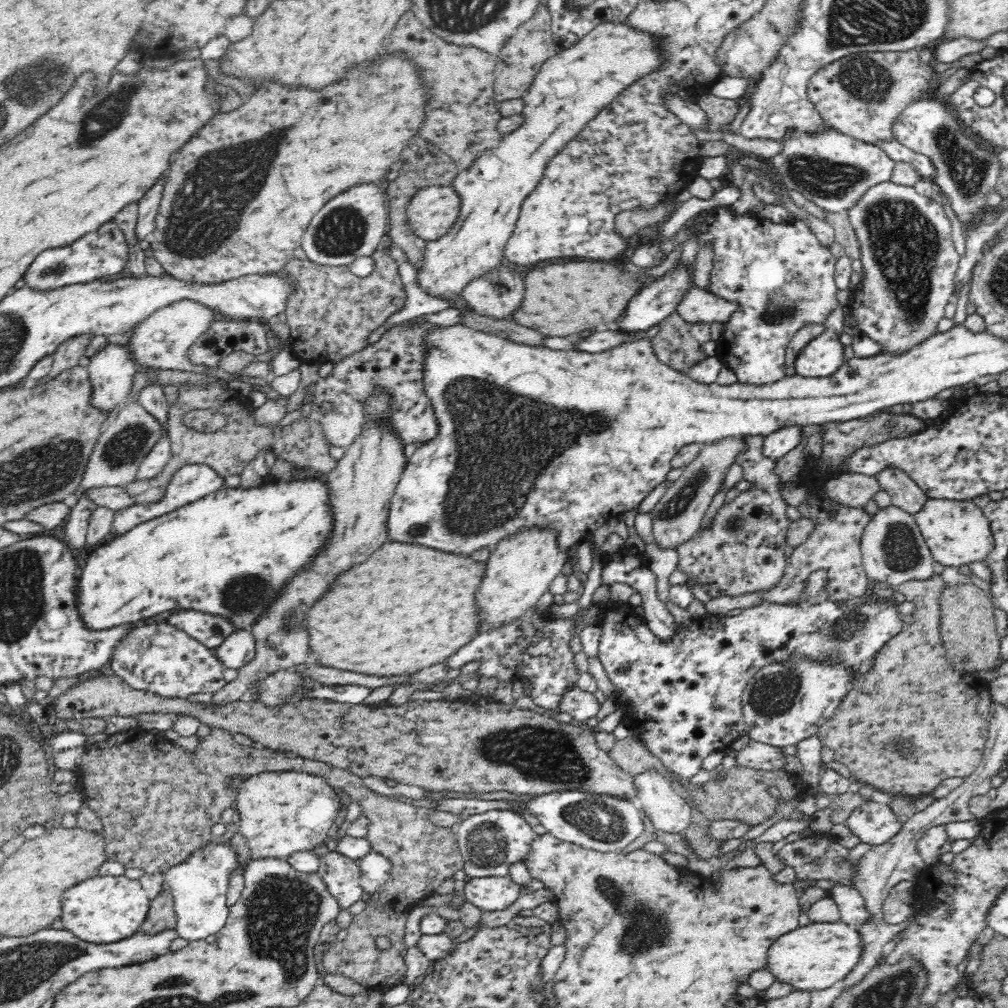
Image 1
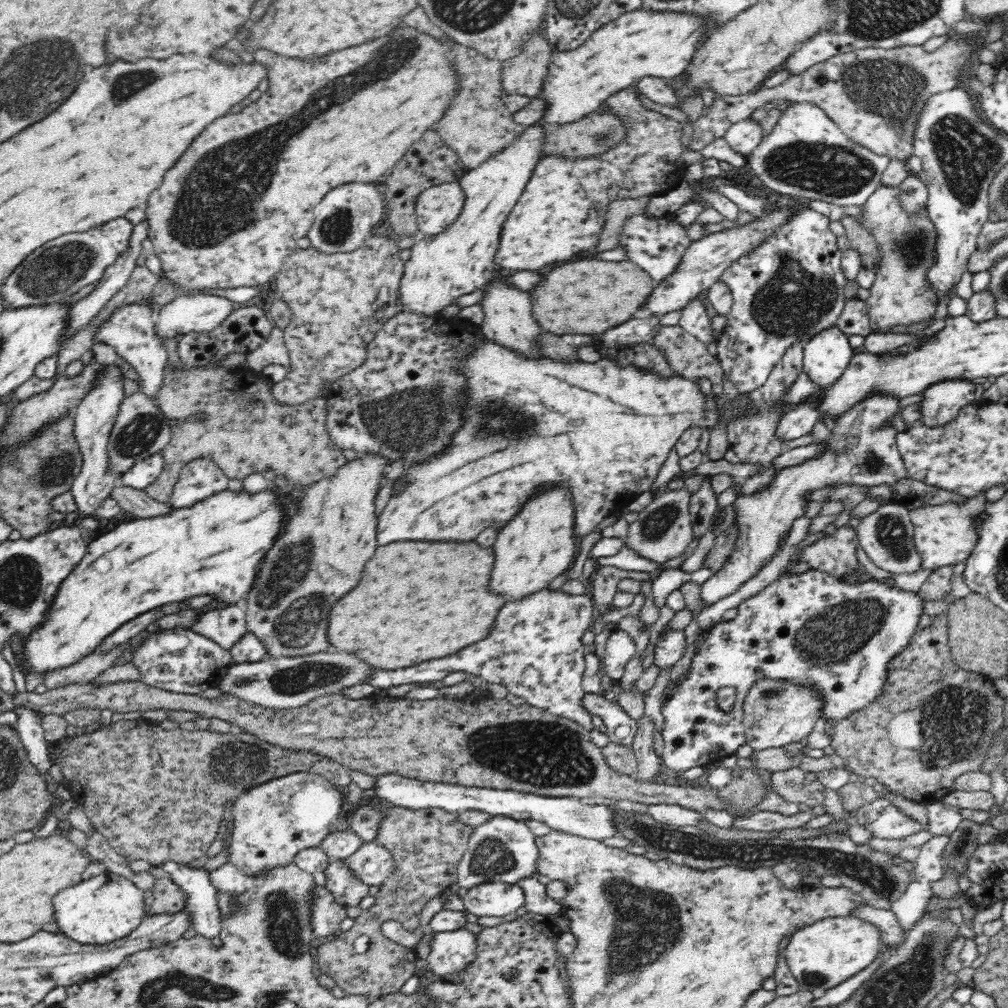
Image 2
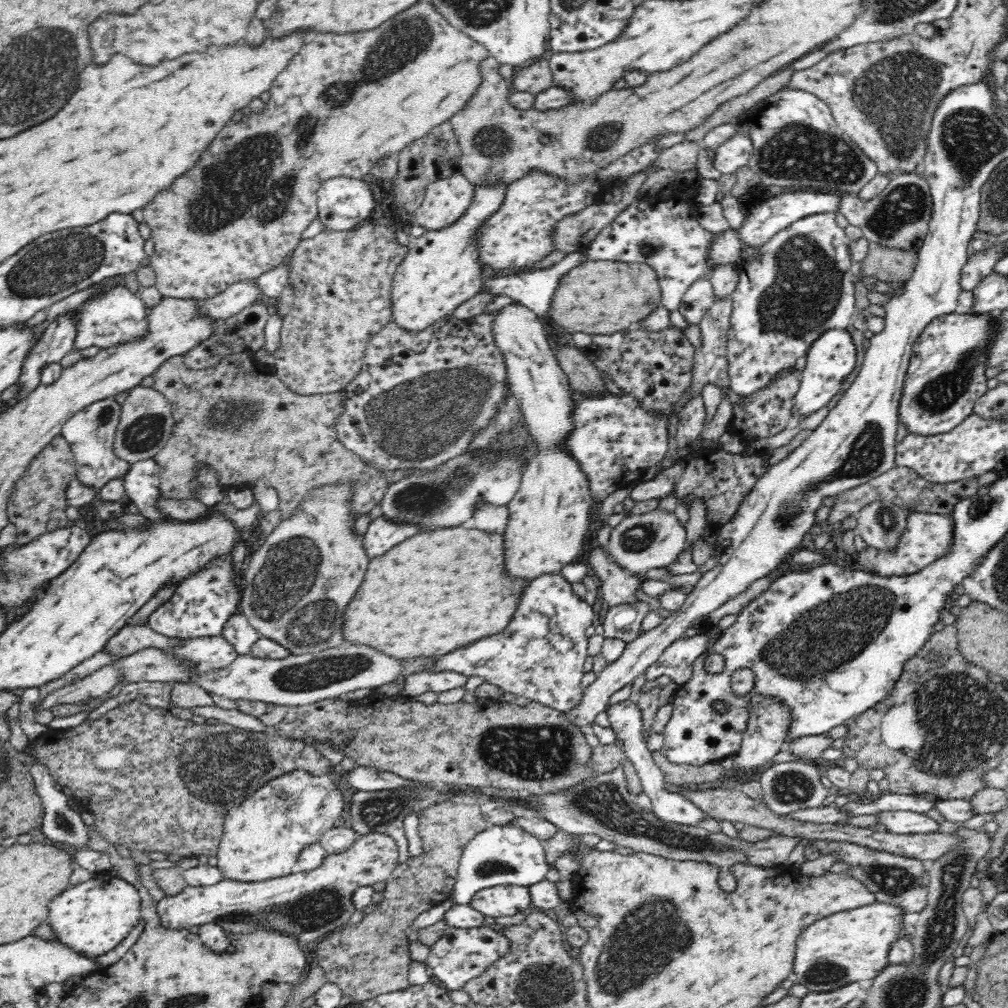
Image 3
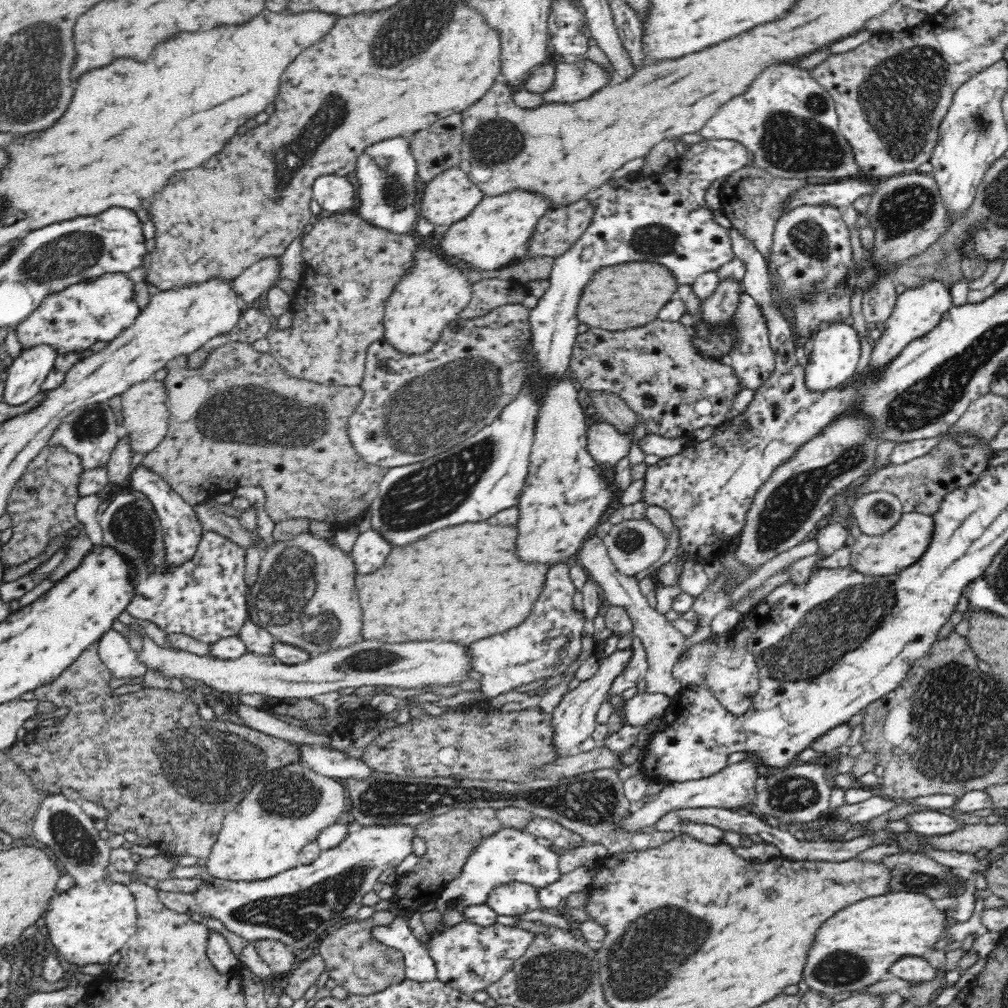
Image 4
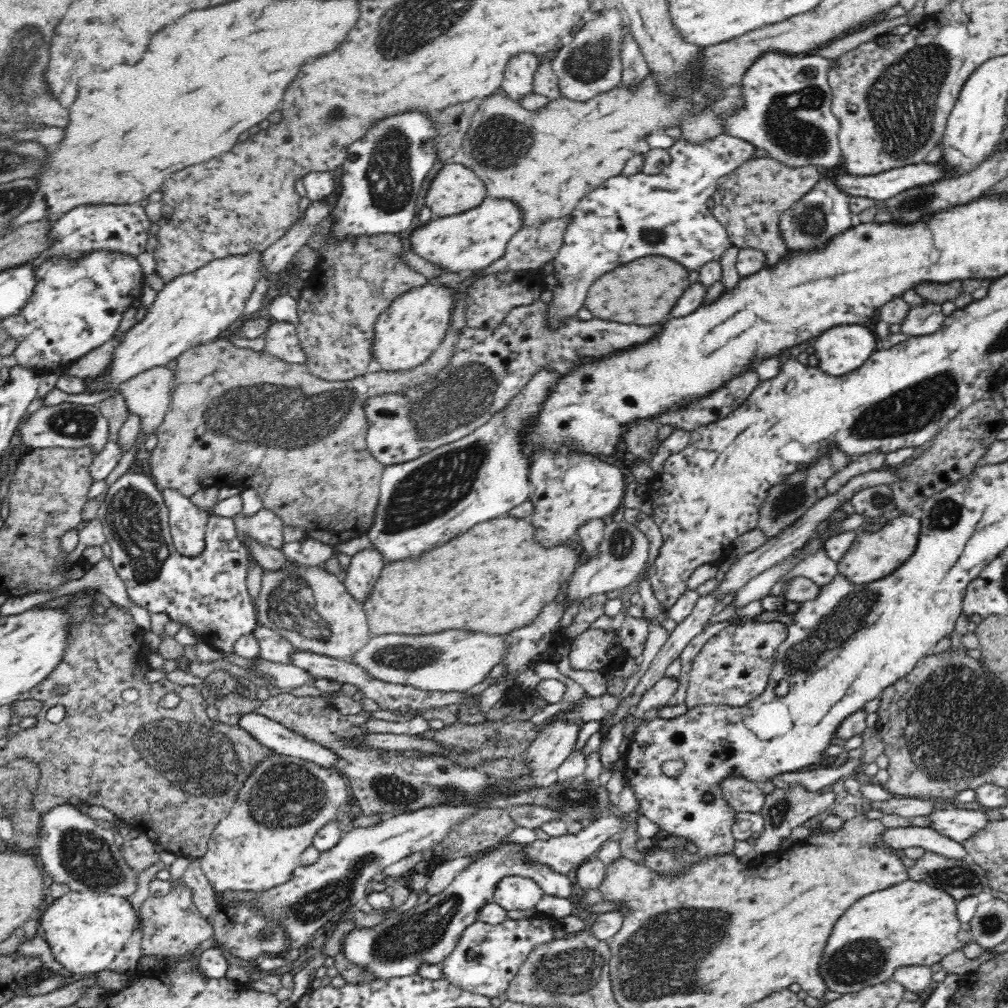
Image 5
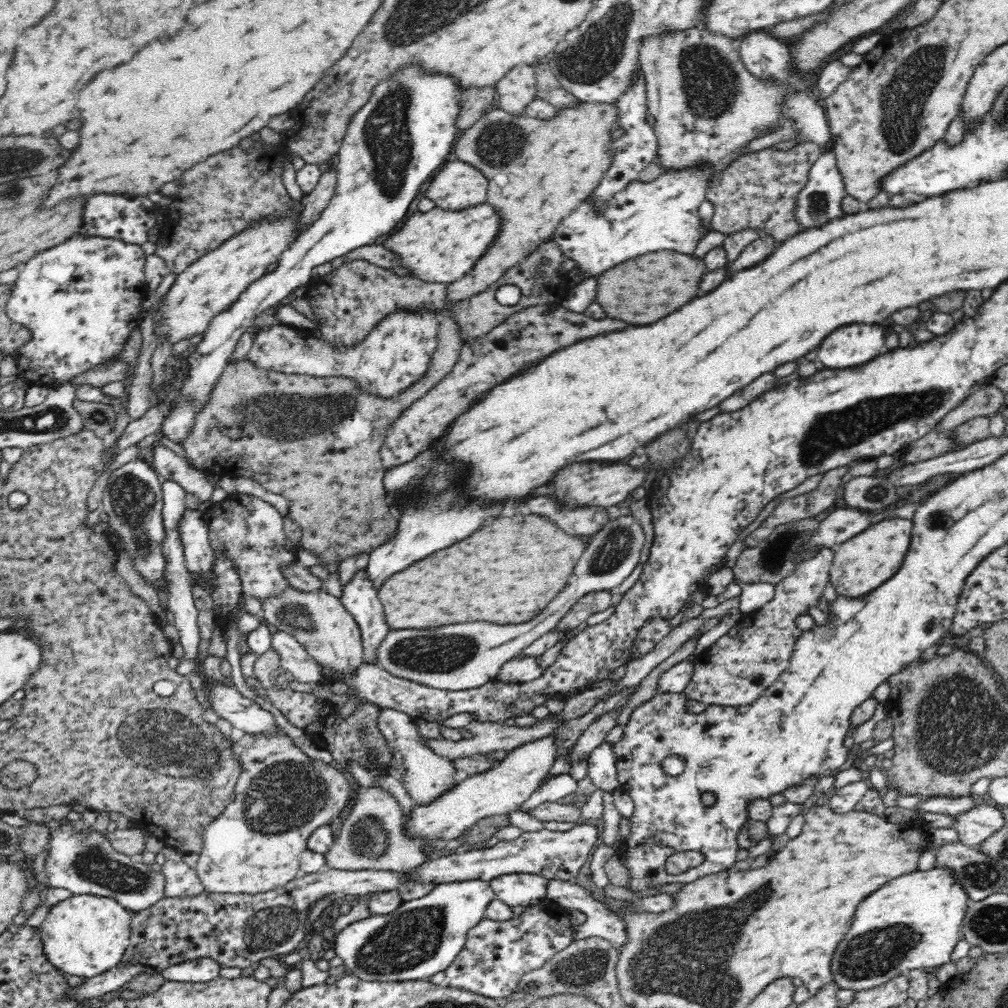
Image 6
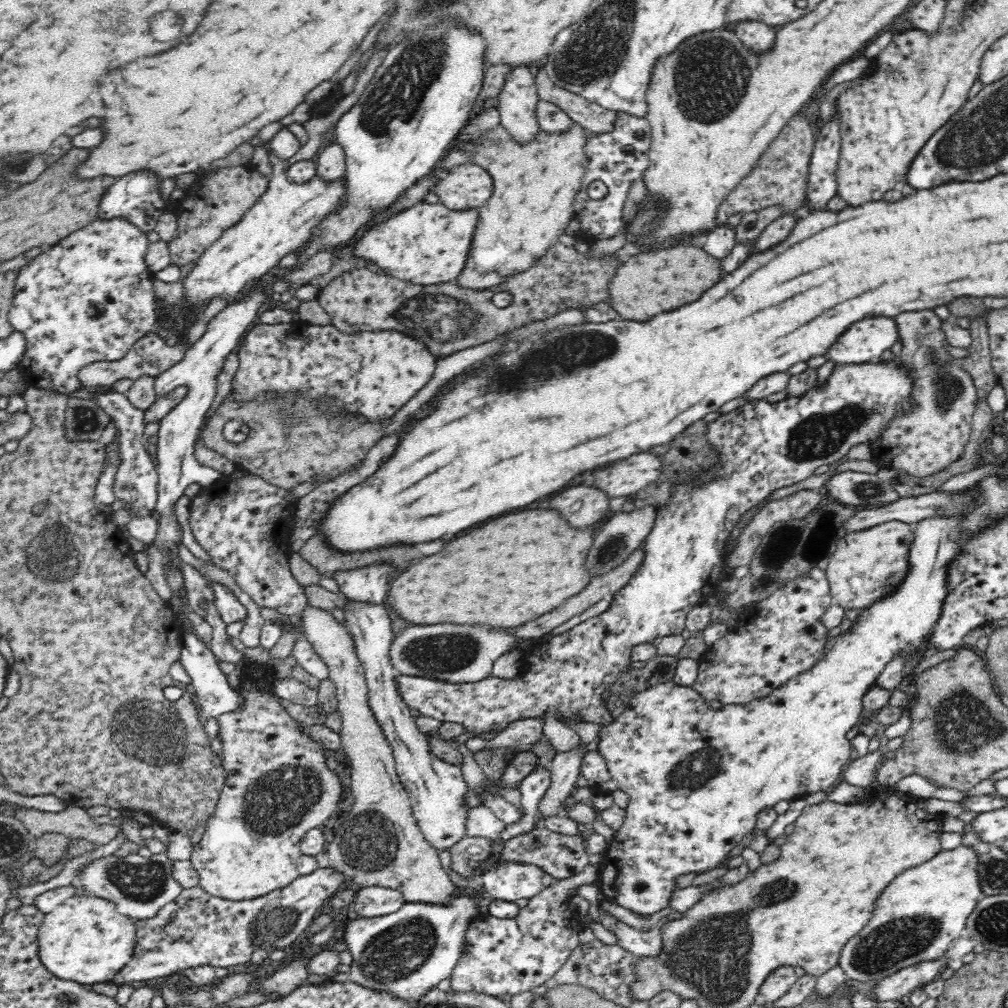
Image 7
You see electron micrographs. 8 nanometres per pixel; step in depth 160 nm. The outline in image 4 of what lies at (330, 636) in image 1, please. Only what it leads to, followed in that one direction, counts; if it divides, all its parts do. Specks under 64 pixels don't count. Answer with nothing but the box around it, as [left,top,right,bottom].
[356,522,548,646]

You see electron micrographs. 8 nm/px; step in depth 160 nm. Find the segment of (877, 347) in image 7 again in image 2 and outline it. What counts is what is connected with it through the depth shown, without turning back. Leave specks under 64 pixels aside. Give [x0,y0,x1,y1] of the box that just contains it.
[774,325,854,442]

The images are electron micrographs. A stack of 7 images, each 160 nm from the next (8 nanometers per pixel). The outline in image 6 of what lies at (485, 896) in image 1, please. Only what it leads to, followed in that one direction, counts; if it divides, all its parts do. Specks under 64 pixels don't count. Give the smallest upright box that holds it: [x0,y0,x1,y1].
[489,874,548,907]

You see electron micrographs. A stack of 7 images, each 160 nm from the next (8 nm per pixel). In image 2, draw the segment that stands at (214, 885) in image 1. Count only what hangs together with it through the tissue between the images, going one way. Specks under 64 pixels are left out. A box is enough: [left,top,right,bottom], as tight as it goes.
[162,861,222,941]

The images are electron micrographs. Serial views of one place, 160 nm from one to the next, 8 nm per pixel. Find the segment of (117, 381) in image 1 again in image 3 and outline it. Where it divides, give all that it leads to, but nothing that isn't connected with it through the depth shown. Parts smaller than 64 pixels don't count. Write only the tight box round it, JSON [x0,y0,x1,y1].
[61,396,131,494]

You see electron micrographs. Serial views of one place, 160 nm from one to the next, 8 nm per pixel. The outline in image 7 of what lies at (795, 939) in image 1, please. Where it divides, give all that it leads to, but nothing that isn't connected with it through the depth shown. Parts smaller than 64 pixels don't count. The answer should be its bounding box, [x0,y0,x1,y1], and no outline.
[838,845,984,982]

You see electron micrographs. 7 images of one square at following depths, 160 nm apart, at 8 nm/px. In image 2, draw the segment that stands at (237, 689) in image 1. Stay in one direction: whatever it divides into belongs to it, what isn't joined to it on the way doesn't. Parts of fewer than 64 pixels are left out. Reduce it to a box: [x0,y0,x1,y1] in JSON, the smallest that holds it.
[243,452,390,658]

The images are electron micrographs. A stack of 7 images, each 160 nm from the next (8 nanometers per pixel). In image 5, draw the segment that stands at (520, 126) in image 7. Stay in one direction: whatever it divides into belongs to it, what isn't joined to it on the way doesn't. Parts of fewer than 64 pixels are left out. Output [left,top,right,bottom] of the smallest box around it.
[500,52,540,101]

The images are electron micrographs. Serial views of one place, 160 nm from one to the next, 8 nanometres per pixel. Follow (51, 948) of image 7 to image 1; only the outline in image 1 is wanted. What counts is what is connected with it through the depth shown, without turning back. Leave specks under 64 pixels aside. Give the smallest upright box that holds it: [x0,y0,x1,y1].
[62,875,151,944]

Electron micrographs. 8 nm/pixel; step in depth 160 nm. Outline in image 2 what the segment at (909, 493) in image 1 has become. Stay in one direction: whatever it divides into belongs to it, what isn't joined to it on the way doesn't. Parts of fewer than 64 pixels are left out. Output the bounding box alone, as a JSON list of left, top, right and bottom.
[701,395,908,606]

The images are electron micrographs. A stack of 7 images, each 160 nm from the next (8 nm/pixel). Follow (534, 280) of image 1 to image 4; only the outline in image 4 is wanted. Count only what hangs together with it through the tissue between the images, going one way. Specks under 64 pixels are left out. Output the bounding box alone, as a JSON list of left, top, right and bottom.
[578,262,678,330]

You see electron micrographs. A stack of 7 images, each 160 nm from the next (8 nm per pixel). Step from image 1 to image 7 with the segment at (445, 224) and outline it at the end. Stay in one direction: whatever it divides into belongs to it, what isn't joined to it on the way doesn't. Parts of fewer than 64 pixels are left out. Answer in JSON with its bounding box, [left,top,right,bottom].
[434,162,492,209]

